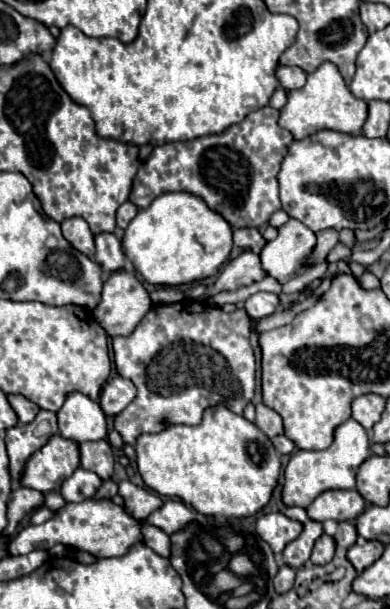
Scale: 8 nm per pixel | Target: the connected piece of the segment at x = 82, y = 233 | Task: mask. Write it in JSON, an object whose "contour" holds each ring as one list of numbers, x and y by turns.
{"contour":[[68,218,60,226,64,238,72,244,72,248,86,254,88,258,94,258,94,236,84,218]]}

